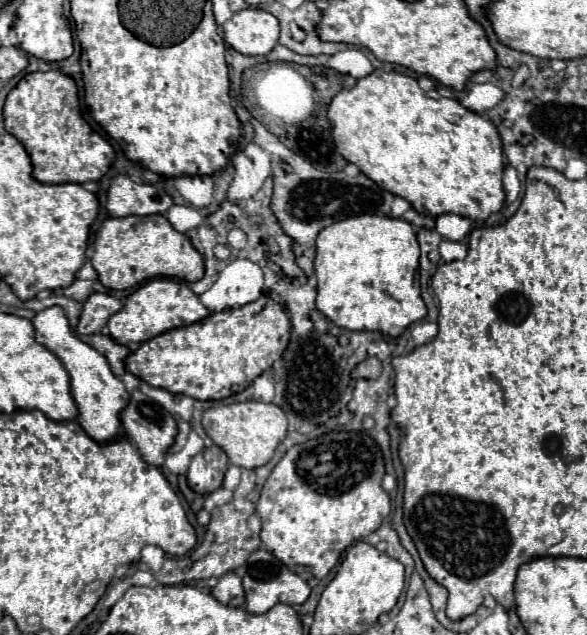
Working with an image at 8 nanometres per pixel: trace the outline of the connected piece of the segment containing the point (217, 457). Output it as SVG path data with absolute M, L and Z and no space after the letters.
M217 445L205 447L191 459L187 471L187 483L195 493L209 495L209 491L221 487L221 479L225 477L225 467L227 467L225 451L219 449Z

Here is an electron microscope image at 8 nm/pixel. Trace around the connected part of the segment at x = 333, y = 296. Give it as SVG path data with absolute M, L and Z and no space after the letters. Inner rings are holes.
M357 215L325 227L317 237L315 255L317 309L337 327L349 331L379 331L399 337L411 323L425 319L427 307L419 293L419 243L413 227L387 215Z

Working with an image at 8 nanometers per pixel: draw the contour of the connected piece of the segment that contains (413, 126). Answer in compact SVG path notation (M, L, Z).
M381 69L373 71L371 75L359 79L355 83L353 89L343 89L339 91L333 101L329 103L329 109L327 109L327 119L333 127L333 141L335 141L335 147L337 151L349 161L349 163L355 163L359 167L359 171L363 175L367 175L369 179L373 179L383 191L389 191L397 197L403 197L407 199L413 209L421 215L429 215L429 217L439 217L443 213L455 213L459 217L465 217L465 219L471 219L471 221L485 221L489 215L497 213L503 203L505 203L505 191L503 191L503 185L501 185L501 177L503 177L503 147L501 147L501 137L497 135L497 129L493 127L493 123L487 119L487 117L481 117L465 107L459 105L457 99L445 99L441 97L437 91L423 91L417 81L409 75L403 75L403 73L385 73Z

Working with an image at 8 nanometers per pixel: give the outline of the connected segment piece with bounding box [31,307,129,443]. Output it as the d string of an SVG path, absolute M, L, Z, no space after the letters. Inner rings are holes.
M49 307L49 309L39 311L31 319L31 323L35 327L37 343L45 345L51 353L55 353L69 373L71 393L73 393L73 399L79 407L77 423L97 443L113 443L115 439L125 437L125 433L121 429L121 411L129 403L129 393L127 393L123 381L111 373L107 359L99 351L95 351L91 345L83 343L81 339L77 339L71 333L65 311L61 307Z

